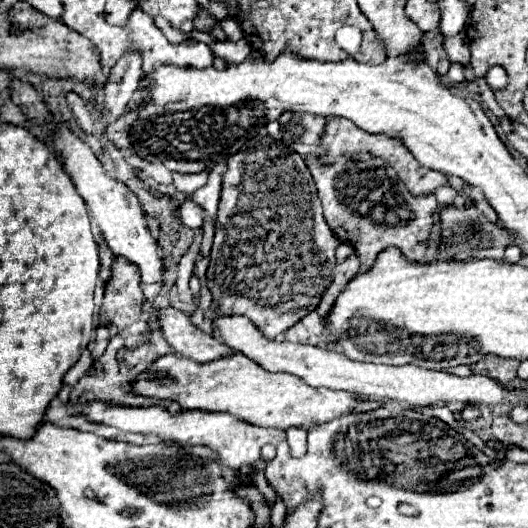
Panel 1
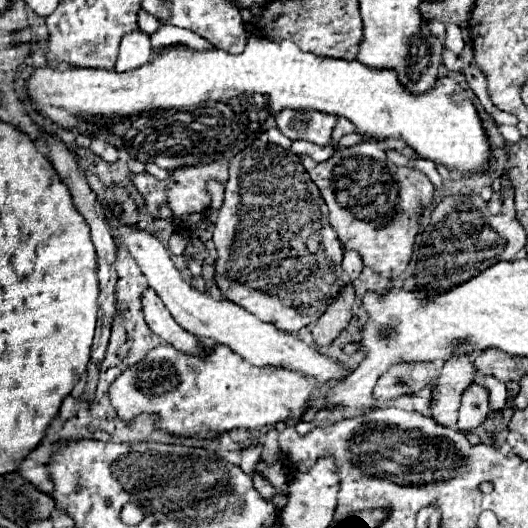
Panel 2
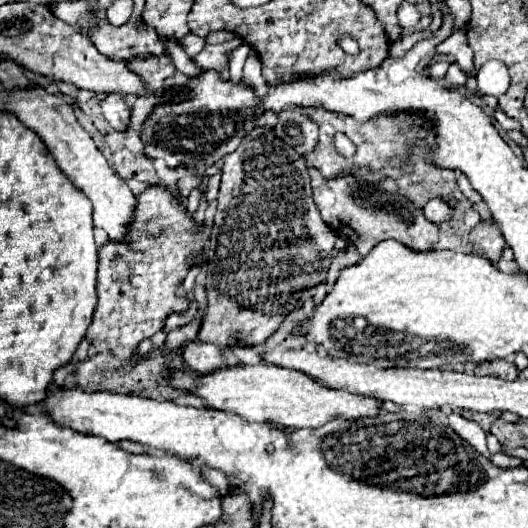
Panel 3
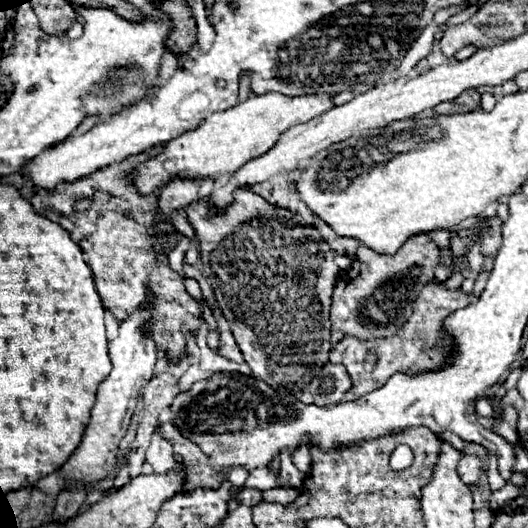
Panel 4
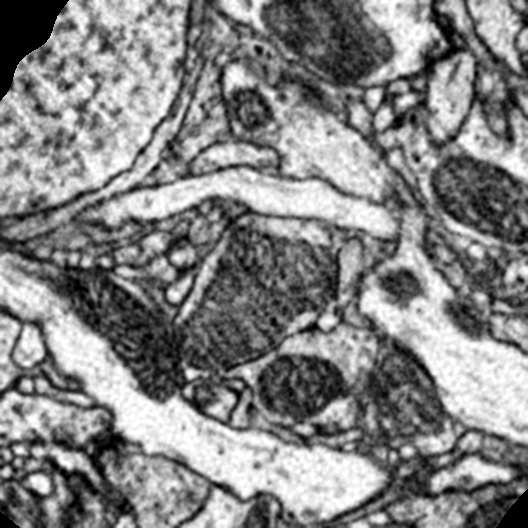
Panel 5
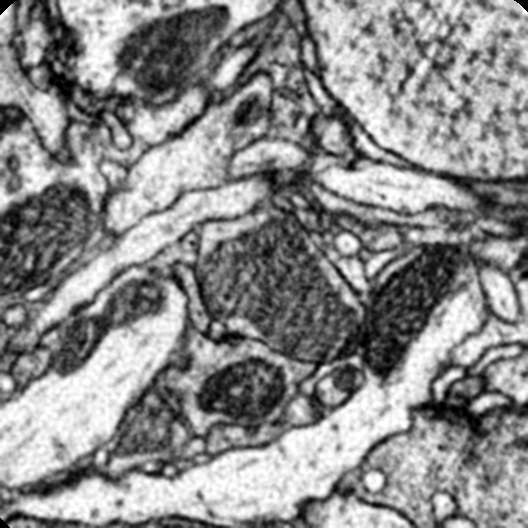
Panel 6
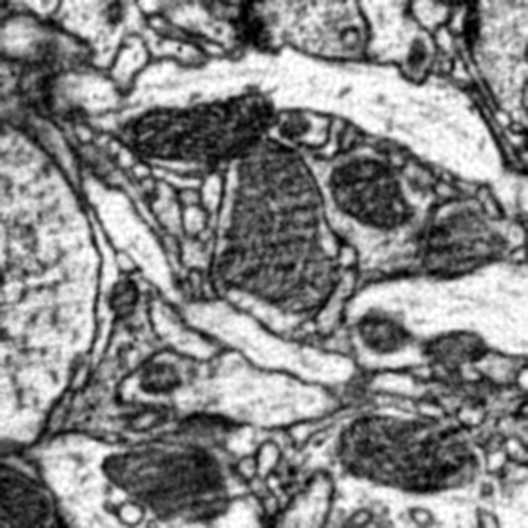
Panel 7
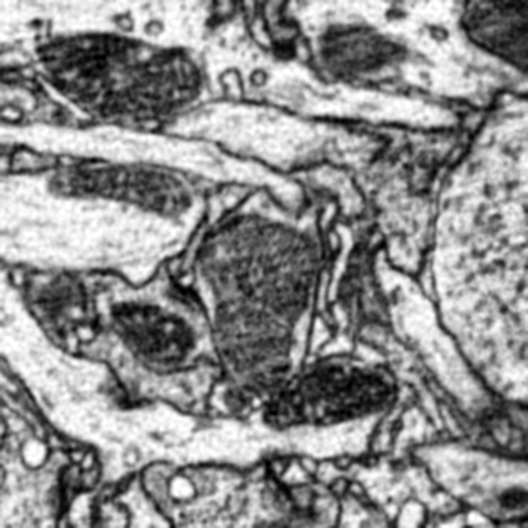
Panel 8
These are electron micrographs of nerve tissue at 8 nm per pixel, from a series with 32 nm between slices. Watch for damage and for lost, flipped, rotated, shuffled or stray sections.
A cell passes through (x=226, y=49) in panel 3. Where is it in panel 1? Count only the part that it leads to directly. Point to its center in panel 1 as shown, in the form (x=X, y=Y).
(x=84, y=10)

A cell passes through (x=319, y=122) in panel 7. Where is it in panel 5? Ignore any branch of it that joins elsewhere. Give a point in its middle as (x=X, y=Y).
(x=218, y=402)

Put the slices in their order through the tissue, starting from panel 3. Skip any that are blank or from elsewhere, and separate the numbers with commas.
3, 4, 8, 1, 6, 7, 5, 2

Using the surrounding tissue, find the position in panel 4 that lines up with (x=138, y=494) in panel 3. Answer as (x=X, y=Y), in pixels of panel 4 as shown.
(x=82, y=74)

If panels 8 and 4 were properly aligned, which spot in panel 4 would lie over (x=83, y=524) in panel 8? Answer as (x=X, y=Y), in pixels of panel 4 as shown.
(x=506, y=468)

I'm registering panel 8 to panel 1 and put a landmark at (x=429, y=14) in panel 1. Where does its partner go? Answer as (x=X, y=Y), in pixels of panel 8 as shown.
(x=101, y=515)

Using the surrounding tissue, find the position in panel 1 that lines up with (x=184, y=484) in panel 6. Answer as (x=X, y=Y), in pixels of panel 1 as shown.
(x=480, y=174)

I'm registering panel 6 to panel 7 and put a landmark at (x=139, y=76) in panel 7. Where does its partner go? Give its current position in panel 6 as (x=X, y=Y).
(x=487, y=299)

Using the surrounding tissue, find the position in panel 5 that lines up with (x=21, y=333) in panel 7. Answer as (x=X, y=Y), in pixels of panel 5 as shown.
(x=114, y=60)

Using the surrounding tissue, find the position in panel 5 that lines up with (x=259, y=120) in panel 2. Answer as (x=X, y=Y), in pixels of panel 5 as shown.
(x=170, y=374)

